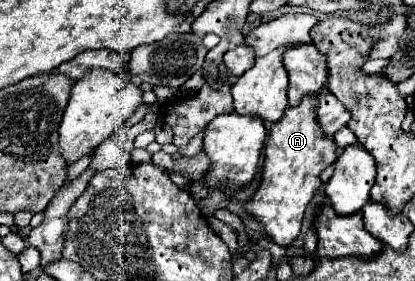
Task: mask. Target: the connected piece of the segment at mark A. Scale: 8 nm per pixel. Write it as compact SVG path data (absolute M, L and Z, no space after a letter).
M306 94L298 106L290 106L280 122L272 126L264 148L262 184L254 198L246 204L246 210L264 224L266 234L280 246L292 244L298 236L306 206L322 186L320 172L336 160L338 144L332 136L324 134L320 122L316 120L316 106L316 96Z

